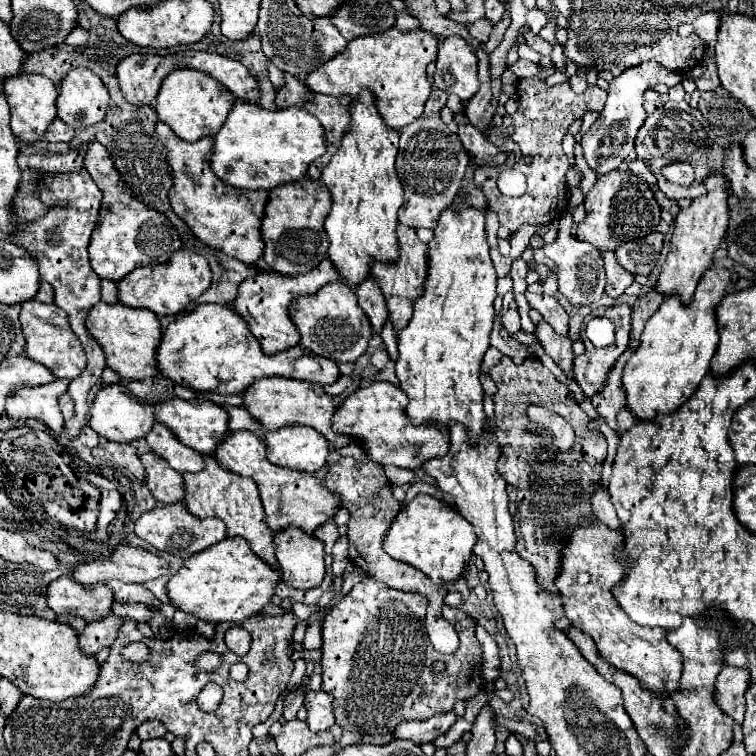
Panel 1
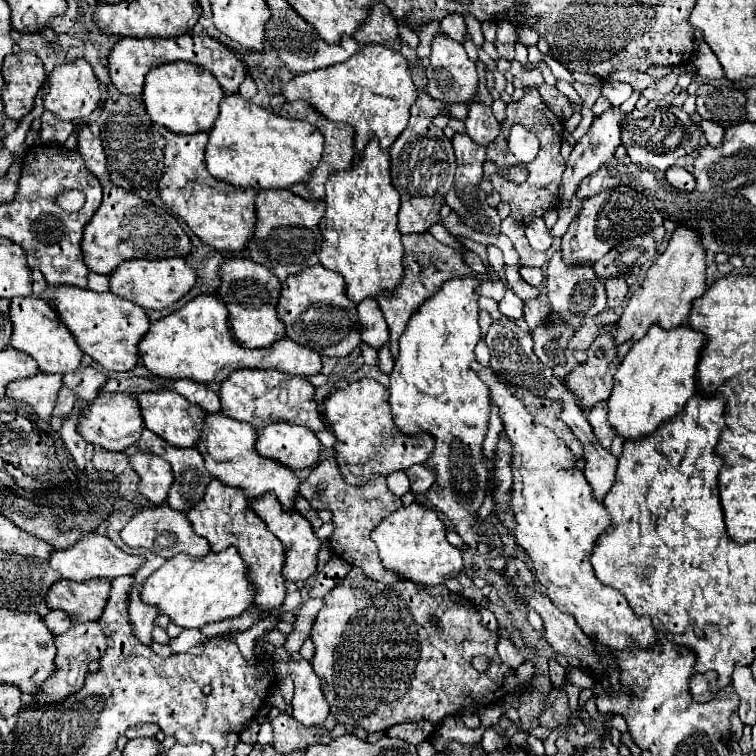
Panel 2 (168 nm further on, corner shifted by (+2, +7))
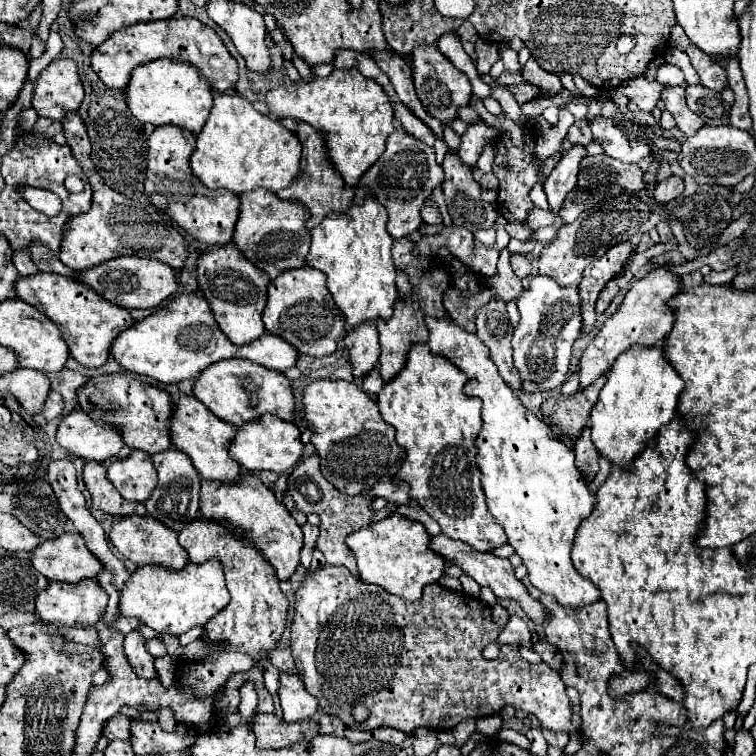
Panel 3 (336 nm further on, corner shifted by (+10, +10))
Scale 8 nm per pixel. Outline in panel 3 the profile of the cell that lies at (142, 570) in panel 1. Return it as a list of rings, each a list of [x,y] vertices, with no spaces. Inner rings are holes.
[[[67,532],[67,534],[59,536],[57,540],[47,540],[47,542],[39,544],[37,550],[31,552],[31,562],[33,562],[35,570],[41,572],[45,578],[49,578],[53,582],[69,582],[69,584],[81,582],[85,578],[97,578],[97,574],[101,574],[105,570],[103,562],[95,554],[91,554],[85,540],[77,532]]]

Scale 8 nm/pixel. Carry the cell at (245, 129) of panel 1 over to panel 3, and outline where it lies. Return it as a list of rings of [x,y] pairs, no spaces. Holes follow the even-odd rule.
[[[215,94],[211,114],[197,136],[191,154],[193,174],[211,190],[225,188],[235,194],[267,188],[277,192],[291,186],[301,172],[301,140],[275,118],[257,112],[243,96]]]

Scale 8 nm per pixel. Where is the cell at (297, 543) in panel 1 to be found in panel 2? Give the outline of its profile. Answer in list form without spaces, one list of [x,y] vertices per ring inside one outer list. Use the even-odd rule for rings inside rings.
[[[263,495],[255,501],[251,501],[249,507],[257,513],[257,517],[261,517],[265,521],[269,531],[273,535],[277,535],[285,547],[287,557],[285,557],[285,565],[283,565],[283,577],[287,581],[307,581],[317,569],[317,551],[321,545],[319,539],[315,537],[309,521],[305,517],[301,517],[297,511],[285,511],[275,495]]]

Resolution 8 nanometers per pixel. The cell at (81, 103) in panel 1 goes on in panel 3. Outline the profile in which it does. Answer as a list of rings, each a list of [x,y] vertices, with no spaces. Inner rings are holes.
[[[55,58],[35,80],[33,108],[39,116],[61,120],[67,112],[75,112],[83,100],[83,84],[73,60]]]

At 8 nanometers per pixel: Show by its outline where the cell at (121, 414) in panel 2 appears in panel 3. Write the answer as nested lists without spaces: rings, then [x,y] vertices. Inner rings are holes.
[[[81,408],[69,412],[61,420],[57,442],[71,454],[95,462],[105,462],[123,446],[123,438],[117,432],[117,426],[111,426],[103,420],[93,420]]]

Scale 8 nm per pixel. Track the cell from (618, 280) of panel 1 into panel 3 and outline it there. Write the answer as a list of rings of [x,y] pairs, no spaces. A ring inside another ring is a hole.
[[[611,280],[603,290],[601,290],[601,294],[599,294],[599,300],[597,300],[597,312],[603,312],[607,306],[609,306],[609,302],[613,300],[613,296],[619,292],[619,288],[617,288],[617,284],[615,284],[615,280]]]

